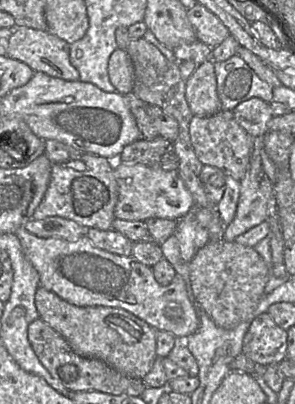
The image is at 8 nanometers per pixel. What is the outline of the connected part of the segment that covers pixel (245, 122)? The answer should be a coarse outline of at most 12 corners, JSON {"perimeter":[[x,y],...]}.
{"perimeter":[[258,97],[241,102],[232,112],[253,138],[268,131],[270,104]]}

